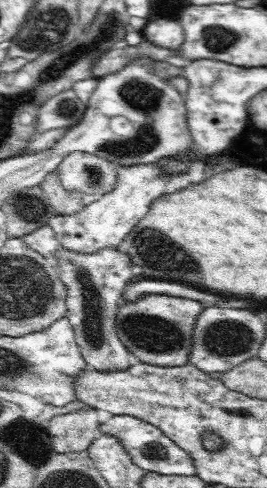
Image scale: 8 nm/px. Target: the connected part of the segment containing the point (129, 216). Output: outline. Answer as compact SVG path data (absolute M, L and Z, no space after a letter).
M155 163L120 166L116 172L117 187L113 188L113 191L97 200L88 200L85 209L81 209L79 213L67 216L59 214L48 221L62 248L87 255L104 248L121 249L126 235L147 215L149 206L157 199L157 195L163 195L171 179L171 176Z

